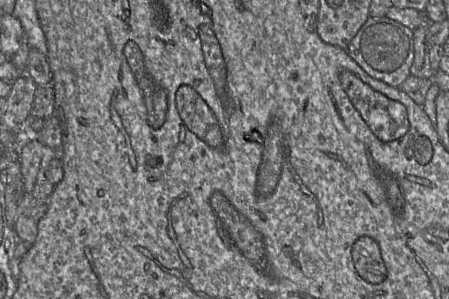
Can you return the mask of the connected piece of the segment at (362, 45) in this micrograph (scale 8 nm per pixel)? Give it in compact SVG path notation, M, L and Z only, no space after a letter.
M370 16L347 47L349 55L373 78L400 87L411 75L414 61L414 30L388 16Z

